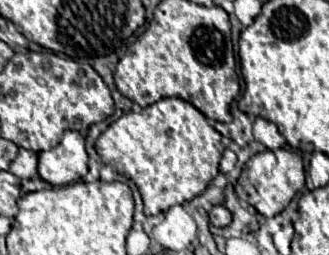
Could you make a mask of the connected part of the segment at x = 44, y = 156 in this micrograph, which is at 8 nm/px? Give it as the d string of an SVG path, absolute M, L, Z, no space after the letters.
M66 130L60 144L52 150L38 152L38 174L52 186L64 186L78 182L88 172L88 154L84 150L84 138Z

